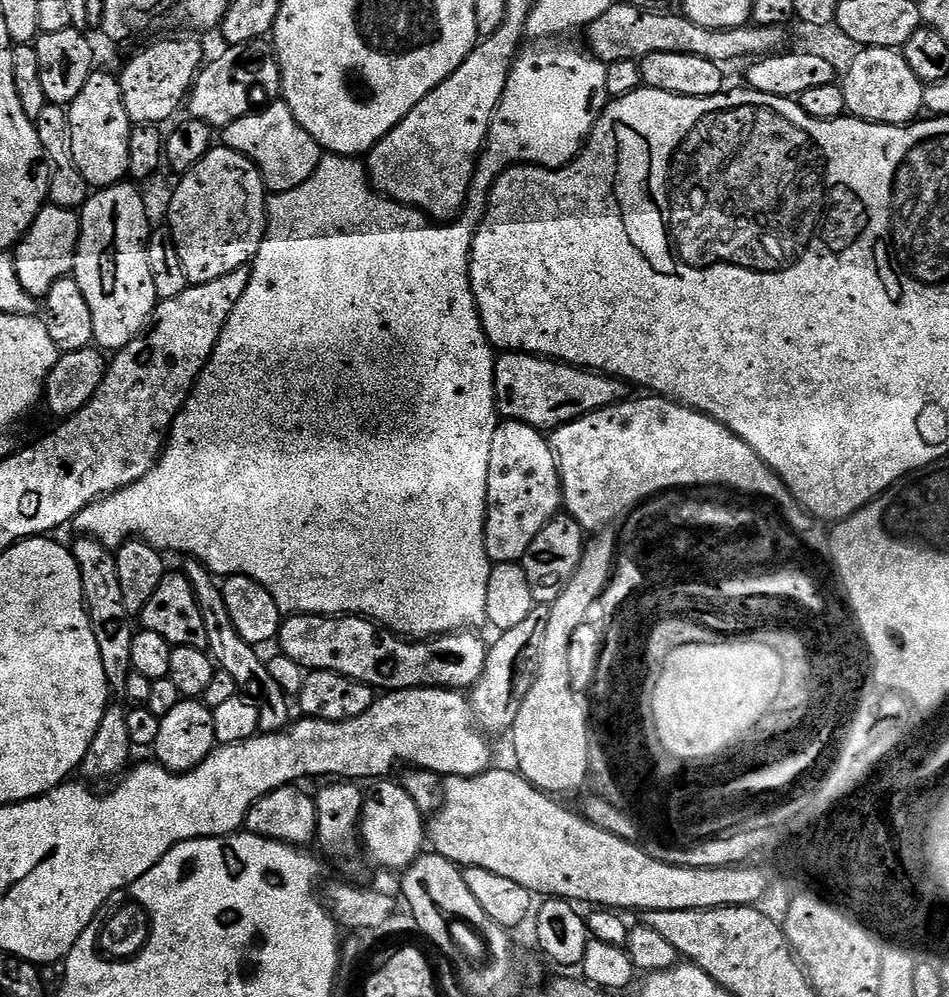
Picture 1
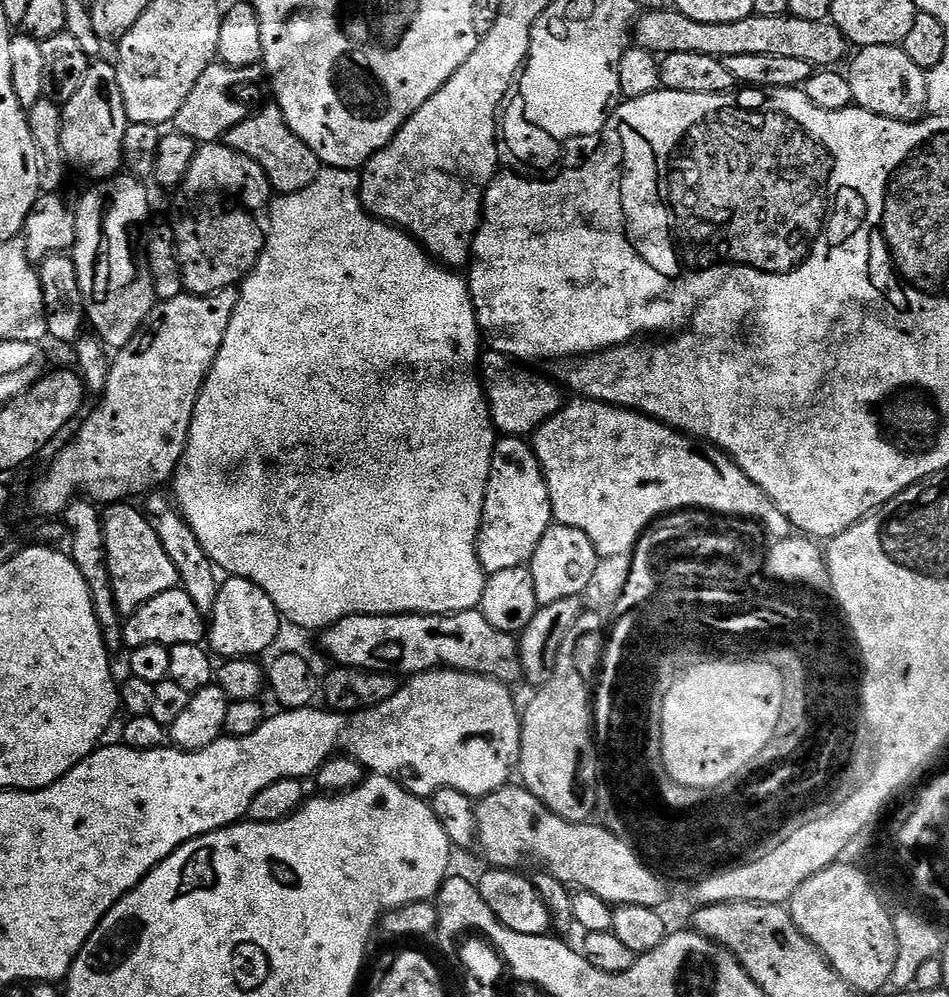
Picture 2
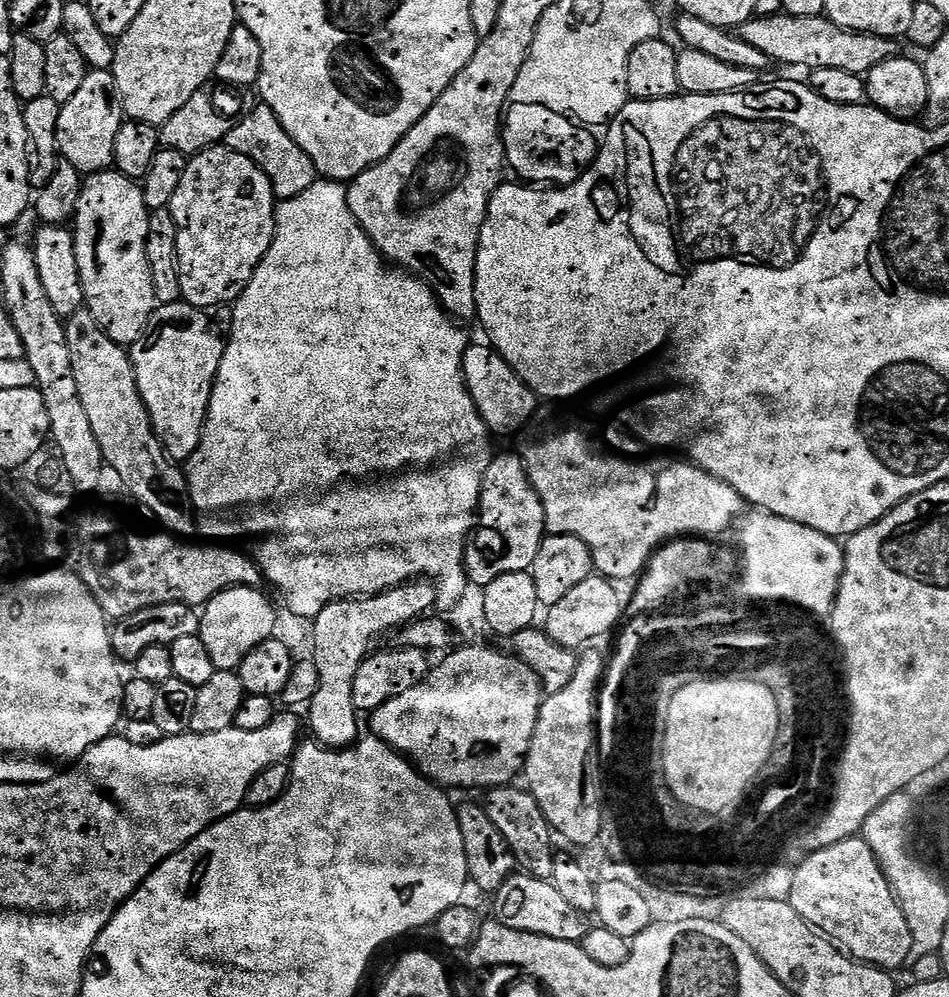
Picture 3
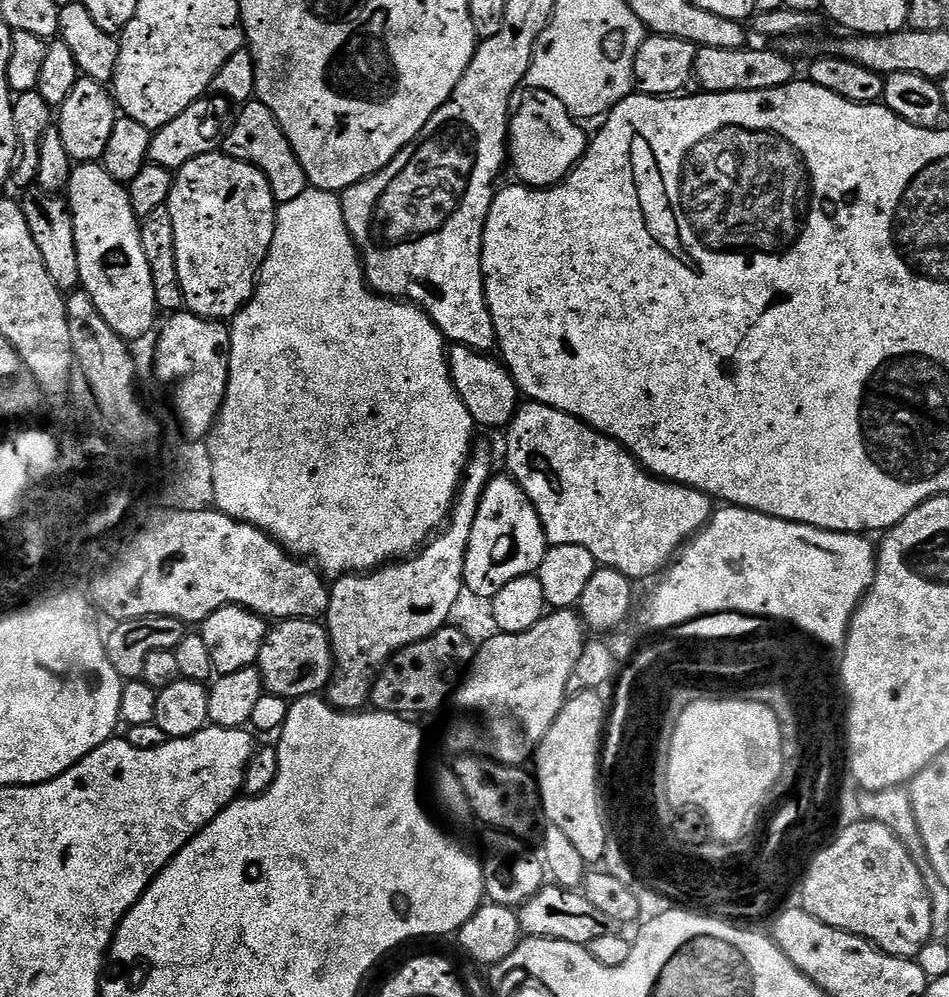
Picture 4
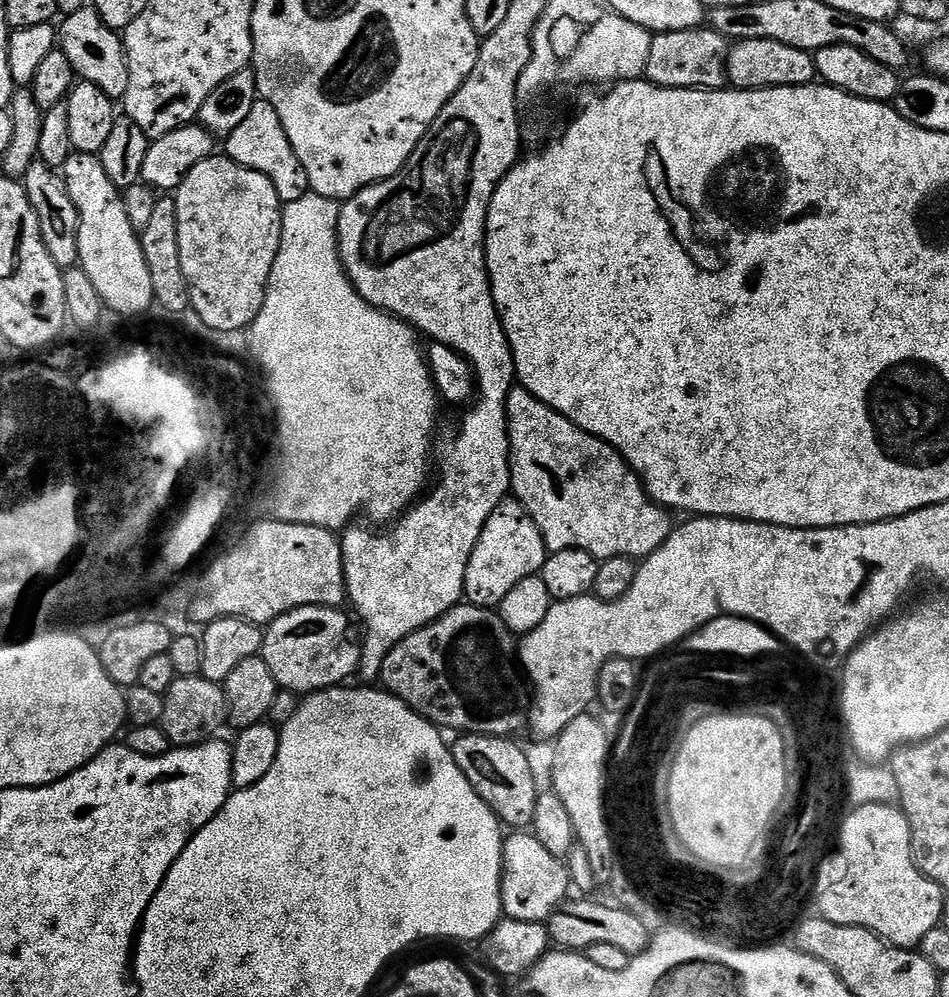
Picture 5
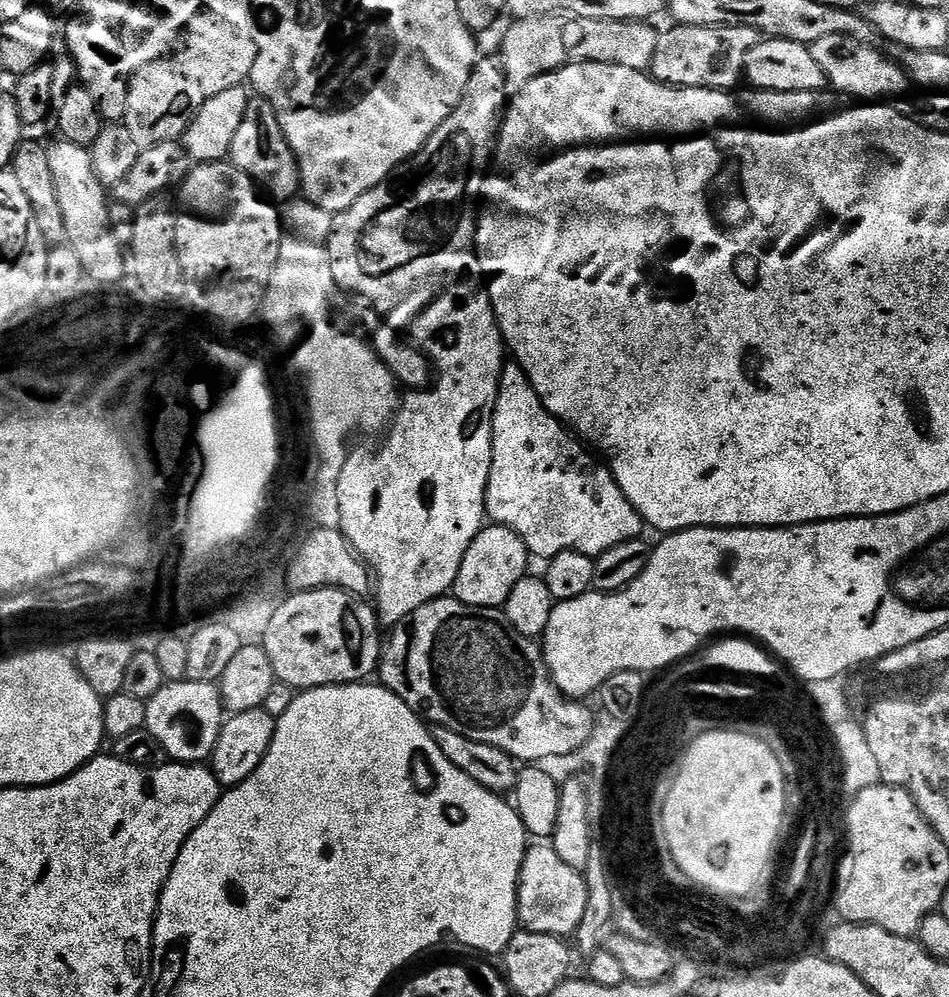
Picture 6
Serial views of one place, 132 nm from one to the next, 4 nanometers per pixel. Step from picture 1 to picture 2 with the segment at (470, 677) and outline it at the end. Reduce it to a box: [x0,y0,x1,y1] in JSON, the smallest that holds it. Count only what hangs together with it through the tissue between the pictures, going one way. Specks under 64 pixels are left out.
[323,610,524,686]

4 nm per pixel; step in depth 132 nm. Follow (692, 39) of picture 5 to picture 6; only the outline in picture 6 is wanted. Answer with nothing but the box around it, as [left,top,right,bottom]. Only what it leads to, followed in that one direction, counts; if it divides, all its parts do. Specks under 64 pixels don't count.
[650,26,762,90]

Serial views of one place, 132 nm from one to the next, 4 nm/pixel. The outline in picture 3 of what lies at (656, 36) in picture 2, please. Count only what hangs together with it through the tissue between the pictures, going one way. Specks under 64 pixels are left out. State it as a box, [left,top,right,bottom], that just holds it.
[738,16,898,77]

